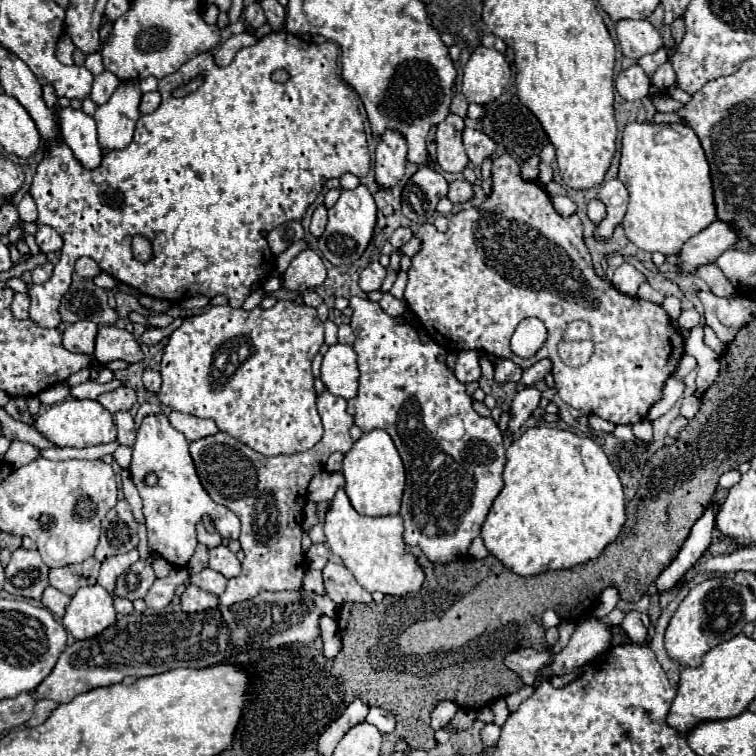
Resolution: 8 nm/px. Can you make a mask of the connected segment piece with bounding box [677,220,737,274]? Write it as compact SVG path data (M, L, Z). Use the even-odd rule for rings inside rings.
M719 220L709 224L705 230L701 230L697 236L689 238L683 244L681 252L677 254L679 272L695 274L699 266L715 264L717 258L735 244L735 240L737 240L737 236L729 224L723 224Z

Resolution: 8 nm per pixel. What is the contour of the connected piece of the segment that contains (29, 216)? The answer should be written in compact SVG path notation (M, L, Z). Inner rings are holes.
M29 194L19 202L17 212L19 212L23 222L29 222L29 224L37 222L37 208L35 208L35 202L33 202L33 198Z

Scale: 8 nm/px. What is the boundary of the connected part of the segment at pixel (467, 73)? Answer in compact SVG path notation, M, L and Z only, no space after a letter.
M479 46L479 48L475 48L475 52L471 54L469 62L463 68L463 94L465 94L467 102L489 104L503 94L503 86L509 82L509 78L511 78L511 68L509 68L505 56L501 52L497 52L495 48Z

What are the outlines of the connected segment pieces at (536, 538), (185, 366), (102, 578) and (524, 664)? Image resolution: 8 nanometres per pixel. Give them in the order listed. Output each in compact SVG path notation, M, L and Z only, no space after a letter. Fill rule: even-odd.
M533 426L507 448L503 490L481 528L487 550L521 576L595 560L625 524L625 494L603 448L569 430Z
M277 302L273 308L269 310L261 310L261 308L253 308L253 310L235 310L229 304L227 306L211 306L207 312L199 314L199 316L191 316L187 318L169 338L169 344L165 348L163 360L161 360L161 390L157 394L157 398L161 400L163 406L171 406L173 410L179 410L183 414L193 414L199 418L213 418L219 426L221 432L227 432L231 436L235 436L237 440L241 440L243 444L247 444L249 448L253 448L255 452L263 454L263 456L279 456L279 454L299 454L299 452L307 452L311 450L323 436L323 426L321 426L321 418L317 414L315 408L315 388L313 388L313 374L311 374L311 358L319 352L319 348L323 346L323 322L317 318L317 310L305 304L295 304L295 302Z
M133 550L133 552L127 552L127 554L121 554L121 556L113 556L111 560L105 560L101 564L101 572L99 572L99 580L97 584L103 586L111 596L115 596L115 584L117 584L117 578L131 566L139 560L139 552Z
M549 628L547 630L547 650L537 652L537 650L531 650L531 648L521 648L521 650L515 650L515 652L507 654L505 660L503 660L503 664L509 670L517 672L519 678L523 680L523 684L531 686L535 682L535 678L537 678L539 668L543 668L545 662L551 660L553 646L557 644L557 640L559 640L557 628Z

